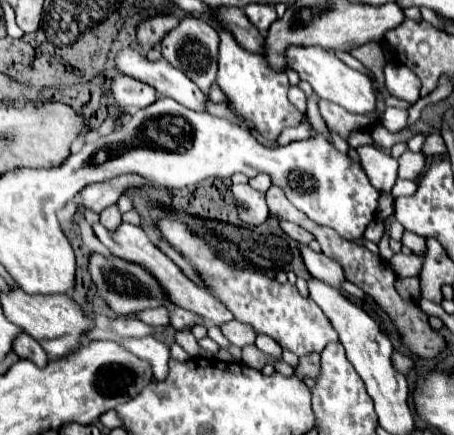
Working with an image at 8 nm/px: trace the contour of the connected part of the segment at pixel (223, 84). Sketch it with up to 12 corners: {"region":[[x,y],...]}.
{"region":[[220,30],[218,86],[238,116],[276,140],[302,114],[286,72]]}

